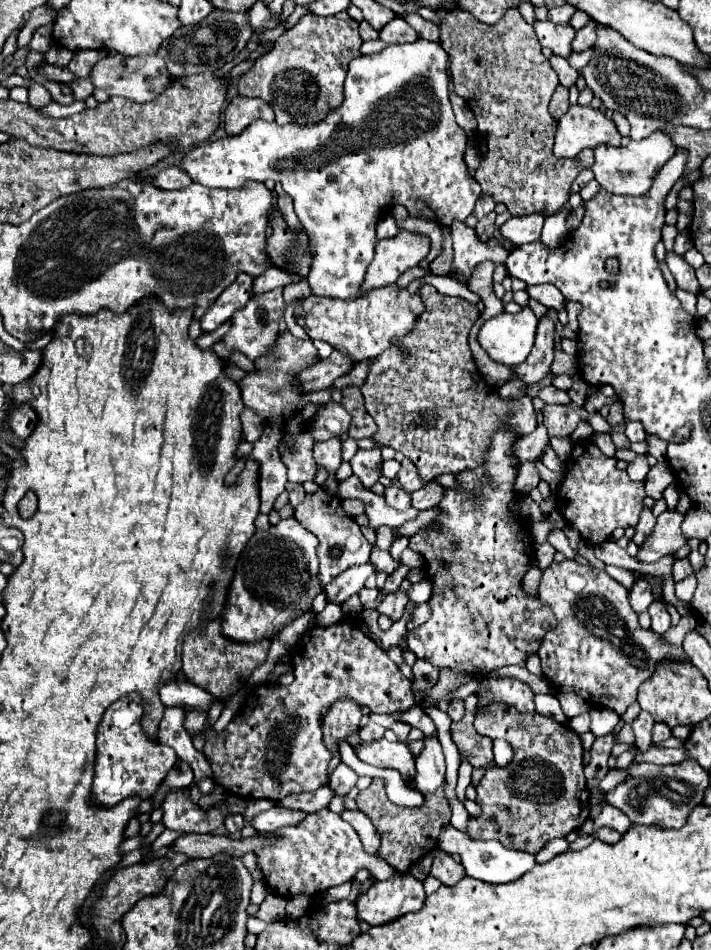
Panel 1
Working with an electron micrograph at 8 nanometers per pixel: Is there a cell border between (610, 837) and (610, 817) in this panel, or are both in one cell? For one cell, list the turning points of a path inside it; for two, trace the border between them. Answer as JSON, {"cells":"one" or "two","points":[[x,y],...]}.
{"cells":"two","points":[[598,831],[598,829],[601,829],[602,827],[610,827],[610,829],[615,829],[616,831],[618,831],[618,833],[621,833],[622,835]]}

